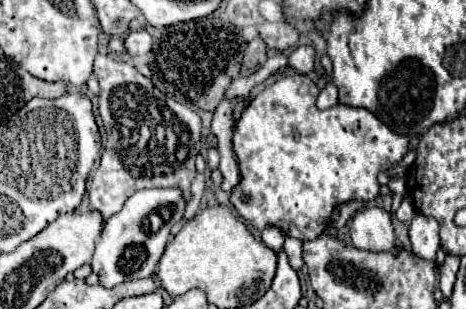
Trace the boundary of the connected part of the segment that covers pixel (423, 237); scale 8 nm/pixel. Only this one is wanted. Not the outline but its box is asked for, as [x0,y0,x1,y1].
[409,214,439,260]

